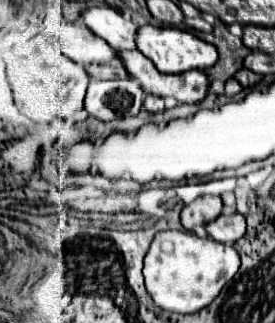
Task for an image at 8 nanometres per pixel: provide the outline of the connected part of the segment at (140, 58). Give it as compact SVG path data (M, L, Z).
M120 51L120 61L128 75L140 81L140 87L156 97L174 97L178 103L200 103L208 91L208 77L204 71L188 71L180 75L158 73L158 69L140 51Z

